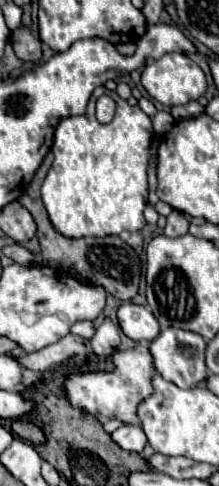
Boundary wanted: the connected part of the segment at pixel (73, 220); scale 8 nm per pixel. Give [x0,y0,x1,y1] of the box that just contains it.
[42,86,154,238]

